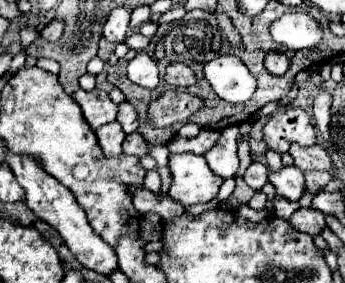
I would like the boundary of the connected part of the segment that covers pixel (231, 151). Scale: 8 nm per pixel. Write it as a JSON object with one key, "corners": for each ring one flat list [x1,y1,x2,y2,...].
{"corners":[[232,125,221,130,217,144,205,154,209,168,221,178,233,176,239,168,239,158,237,158,238,136,241,136,238,125]]}

